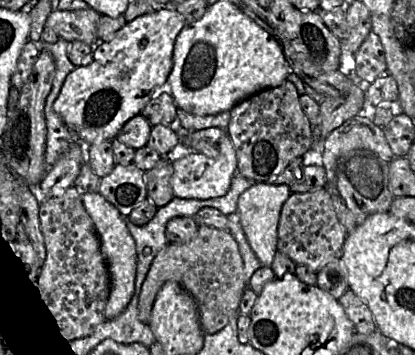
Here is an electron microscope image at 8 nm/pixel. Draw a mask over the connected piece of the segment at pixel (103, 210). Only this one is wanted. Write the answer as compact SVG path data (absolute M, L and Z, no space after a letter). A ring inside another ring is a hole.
M84 192L82 201L93 221L100 242L100 250L109 272L110 292L104 309L104 318L113 320L123 312L134 294L137 269L135 241L127 228L125 218L99 192Z

